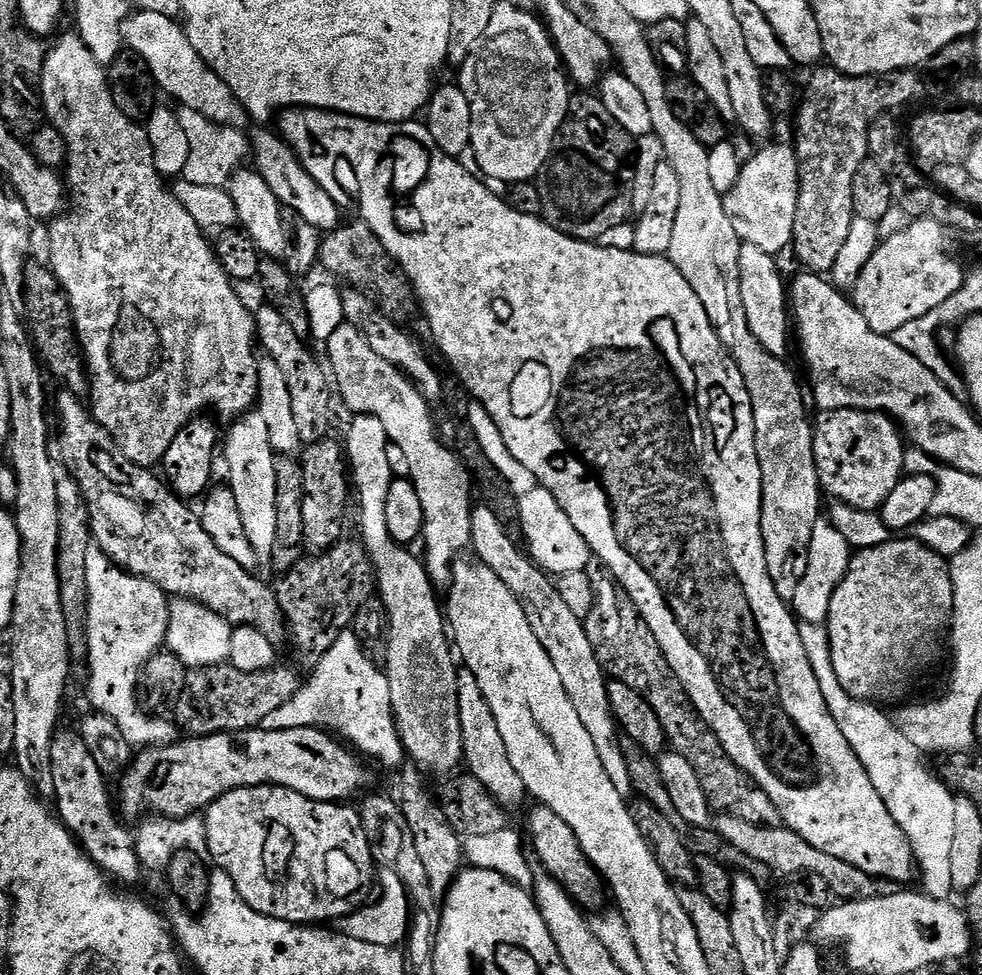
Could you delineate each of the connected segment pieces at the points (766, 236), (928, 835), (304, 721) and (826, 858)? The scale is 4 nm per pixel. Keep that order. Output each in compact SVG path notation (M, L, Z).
M791 143L772 144L769 148L754 153L749 160L743 161L737 184L726 195L723 195L723 209L734 222L734 230L740 235L743 243L753 244L773 254L780 254L783 248L787 249L792 243L796 199L799 193L800 165L796 158L795 147Z
M802 622L799 637L802 638L802 646L806 649L806 656L831 717L838 723L843 737L862 762L879 796L886 802L891 817L902 826L911 844L913 859L919 871L920 868L922 870L923 891L933 898L949 899L953 891L950 853L955 831L955 795L935 773L930 774L921 761L924 754L902 735L891 717L879 709L879 705L849 695L838 681L830 654L827 627Z
M351 630L343 632L330 646L324 656L319 657L312 681L305 683L290 705L291 727L311 728L327 726L335 730L353 749L373 756L380 764L396 768L406 753L396 729L396 719L390 702L390 682L383 671L368 659L358 638Z
M720 814L715 817L714 830L728 848L737 848L742 855L765 864L772 872L781 872L787 878L792 878L803 870L819 874L826 880L831 893L837 899L862 900L877 895L878 884L873 877L830 854L822 854L822 850L810 846L810 842L803 840L797 832L791 832L787 826L763 828L743 818Z

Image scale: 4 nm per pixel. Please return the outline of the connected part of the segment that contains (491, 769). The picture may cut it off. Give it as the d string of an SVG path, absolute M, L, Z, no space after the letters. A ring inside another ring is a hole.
M465 668L458 670L458 718L462 718L462 746L464 747L464 764L467 771L505 809L512 810L515 804L526 800L524 783L518 778L518 770L510 766L510 754L506 754L506 742L502 742L502 733L498 731L498 722L494 722L494 710L490 710L487 700L474 678L474 674Z

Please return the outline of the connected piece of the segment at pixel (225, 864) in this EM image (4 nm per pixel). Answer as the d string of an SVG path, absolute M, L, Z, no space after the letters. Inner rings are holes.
M263 784L257 788L239 788L233 792L227 792L226 794L222 794L222 798L218 798L214 803L209 804L203 813L204 825L206 826L206 842L208 843L208 856L213 865L216 863L215 867L219 871L230 874L230 878L234 882L238 894L242 894L244 901L262 914L301 926L320 926L328 922L324 920L339 921L341 918L350 915L355 910L369 903L370 897L368 895L372 892L372 879L375 878L377 872L372 859L370 842L366 838L364 827L360 821L359 811L355 807L348 807L352 806L345 806L340 802L327 804L321 800L311 800L294 790L276 788L273 784Z

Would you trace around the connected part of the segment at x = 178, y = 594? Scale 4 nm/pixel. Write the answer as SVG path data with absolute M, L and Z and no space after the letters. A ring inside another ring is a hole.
M60 390L56 396L56 416L60 419L60 456L59 459L68 468L73 478L77 480L78 486L81 487L81 493L84 495L85 504L89 510L89 518L91 520L91 539L94 541L95 547L101 552L107 554L108 559L122 568L126 572L131 572L133 576L140 576L144 580L149 580L157 584L165 594L172 598L183 598L186 600L196 600L200 604L205 604L210 610L214 610L224 620L233 626L252 625L261 631L262 634L269 639L272 645L280 646L283 640L286 640L286 621L284 613L280 611L280 603L276 597L275 591L271 587L268 588L253 574L249 569L238 566L238 562L234 562L234 558L229 558L227 554L222 554L222 550L218 550L218 546L214 546L214 538L210 538L210 534L206 534L206 530L202 526L199 515L195 511L191 512L189 505L181 500L179 496L172 493L172 489L159 475L155 476L155 471L147 468L139 468L134 462L130 462L120 452L120 448L114 442L114 438L94 419L91 411L86 407L85 401L79 396L67 390Z

